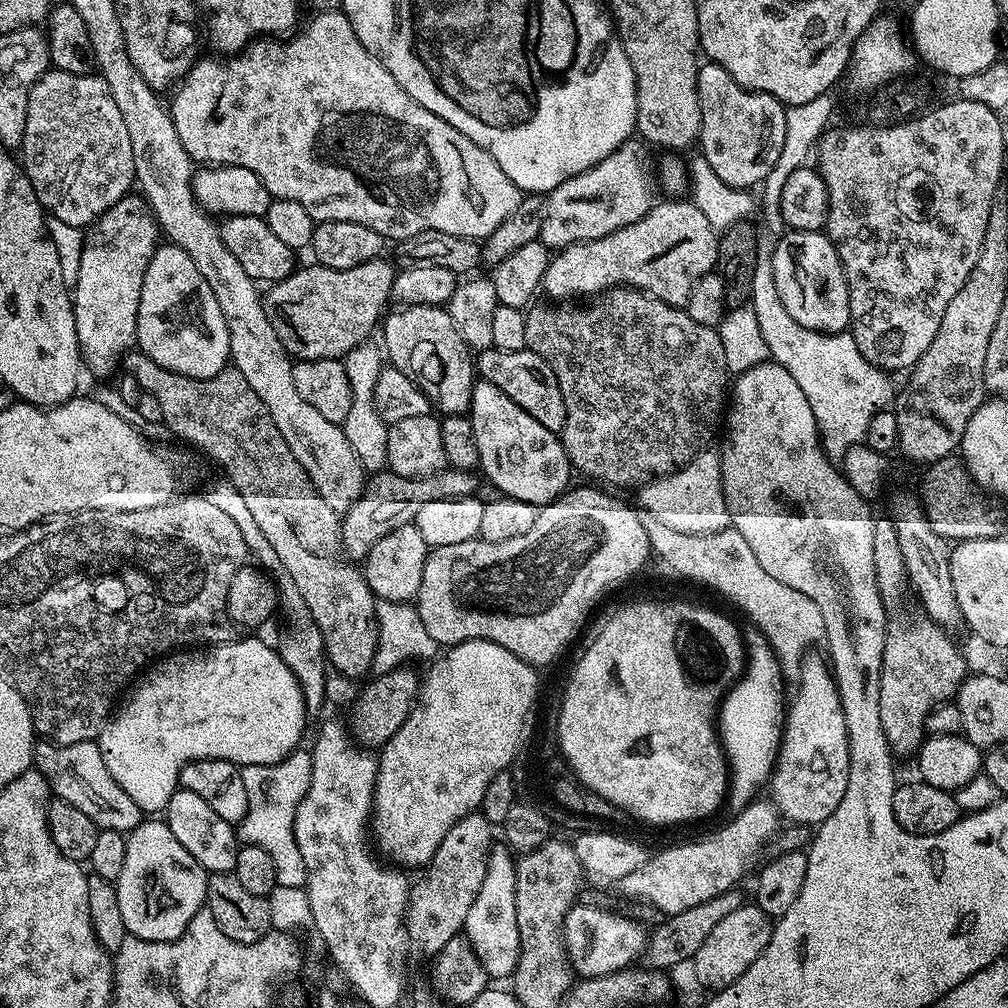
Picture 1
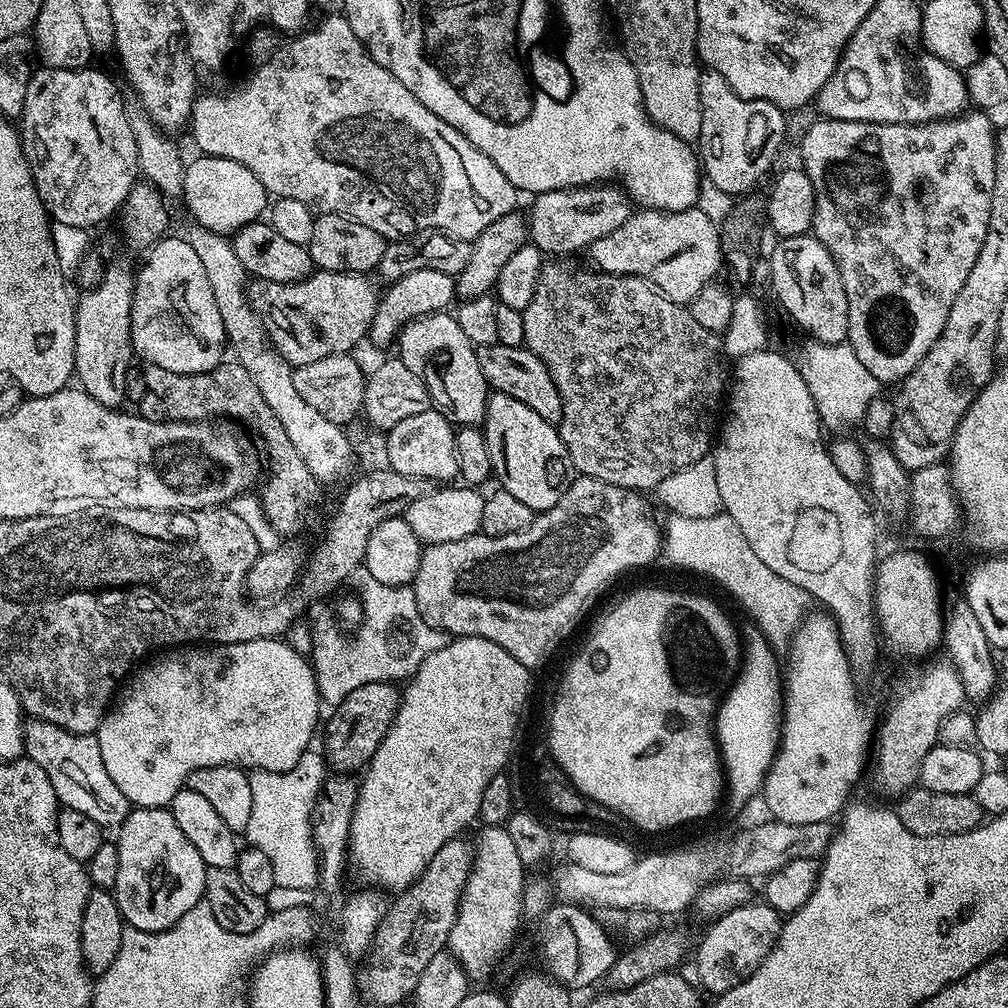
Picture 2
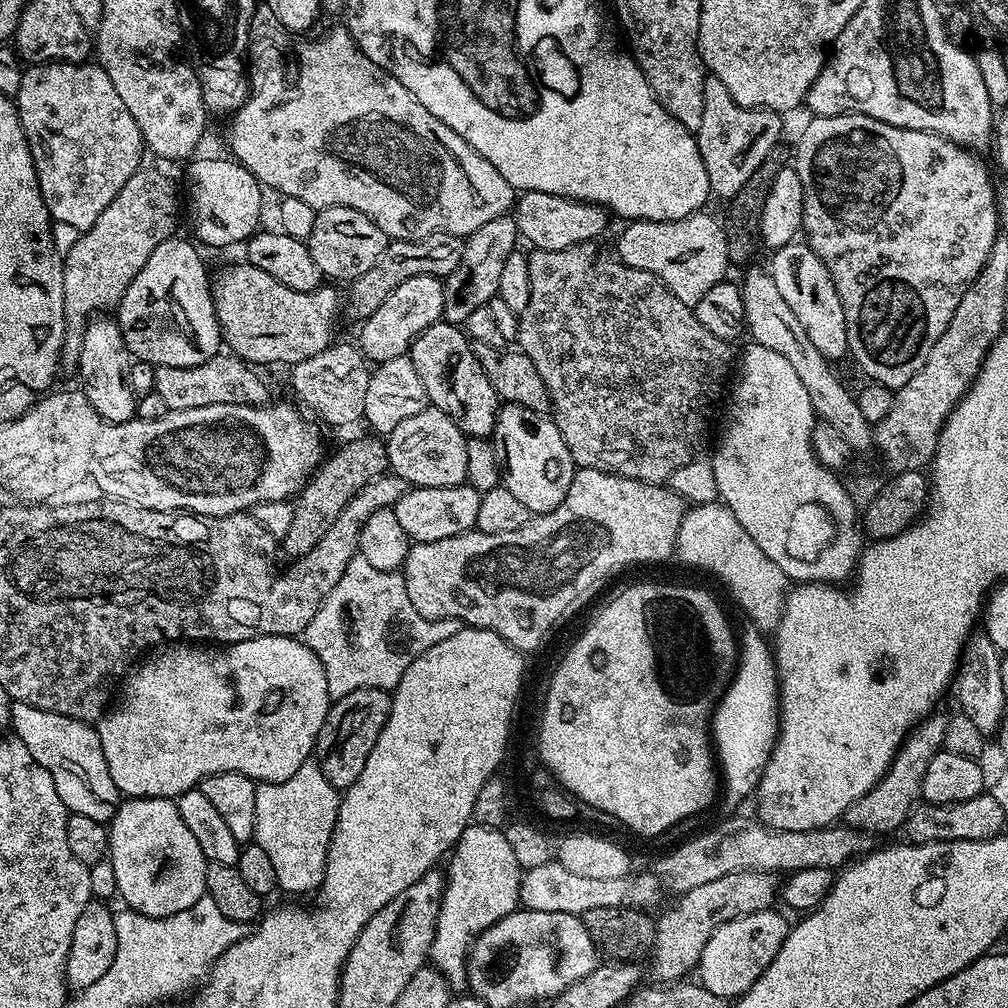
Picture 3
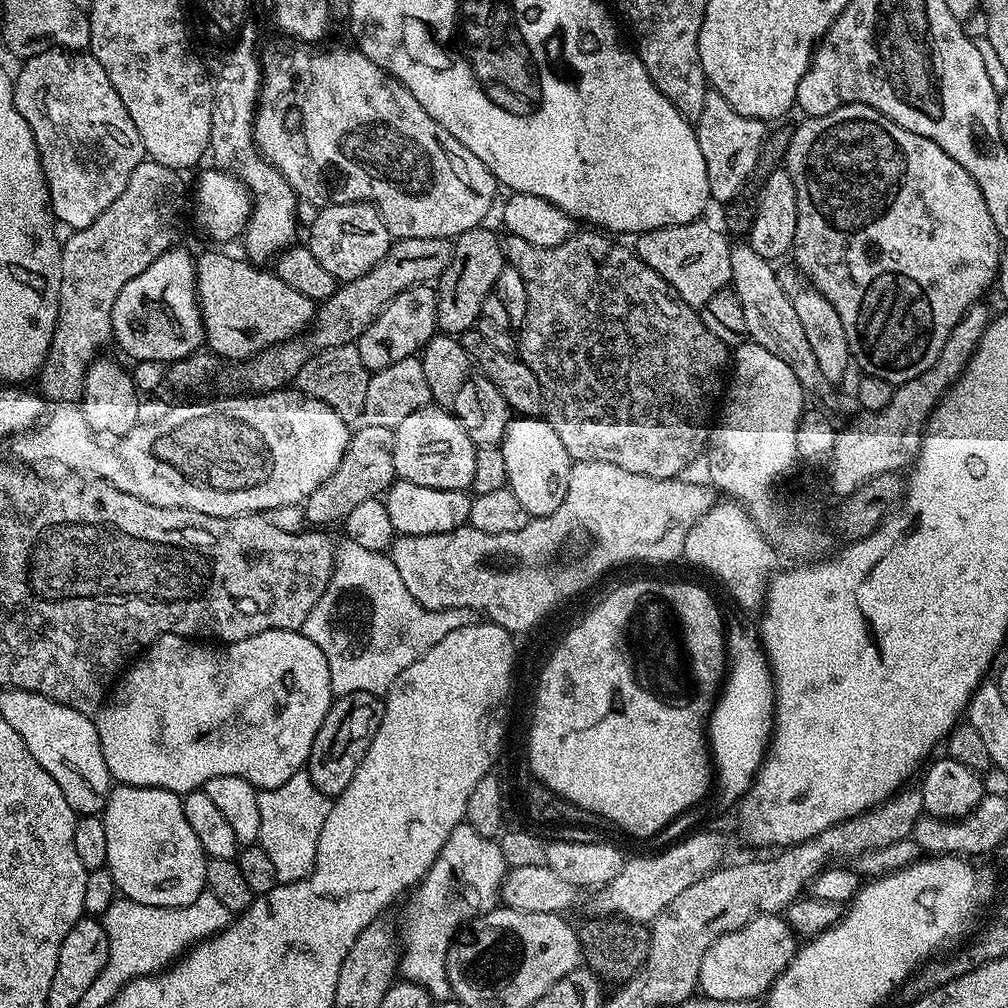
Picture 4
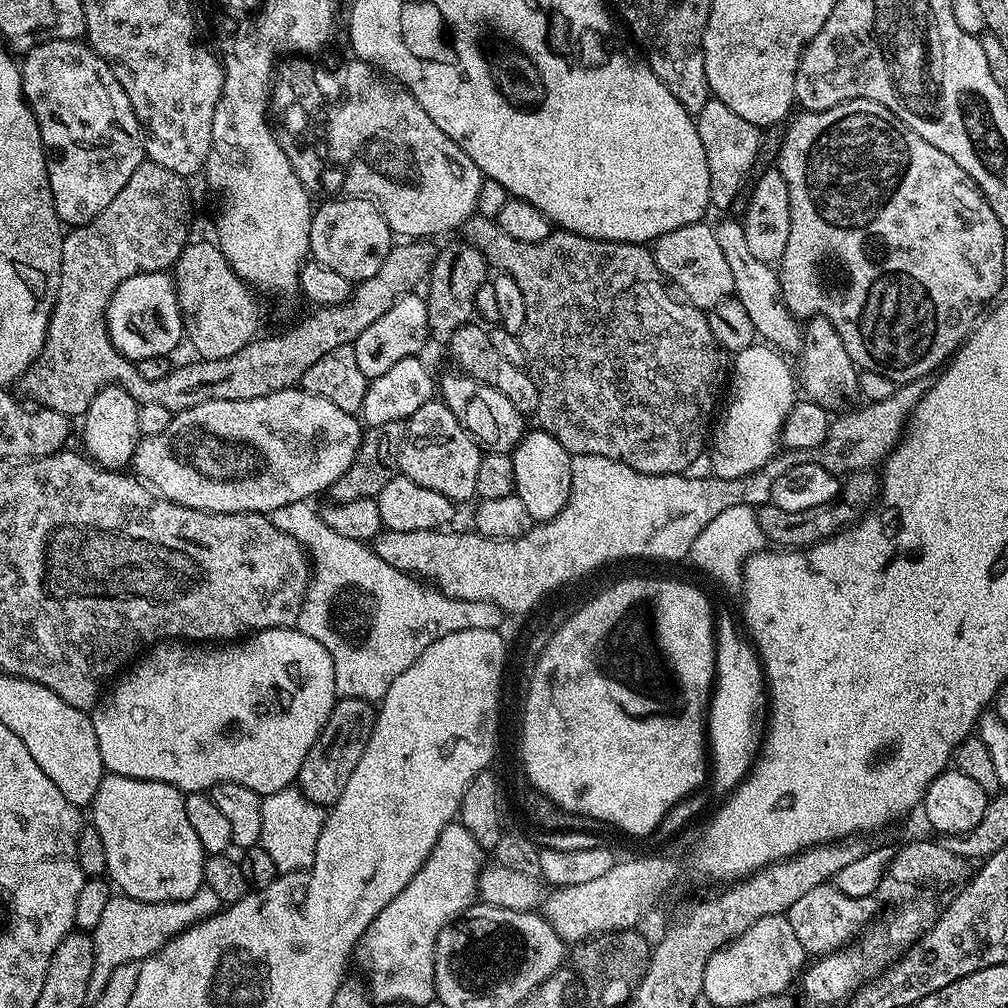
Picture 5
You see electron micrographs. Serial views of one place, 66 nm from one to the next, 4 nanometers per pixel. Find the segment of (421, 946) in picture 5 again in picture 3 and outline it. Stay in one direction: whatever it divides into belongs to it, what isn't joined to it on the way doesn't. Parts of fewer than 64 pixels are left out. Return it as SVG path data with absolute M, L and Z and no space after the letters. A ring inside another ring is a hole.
M475 822L460 835L447 864L444 897L440 899L436 933L428 955L449 985L460 990L466 984L468 950L474 937L517 911L522 869L501 829L487 828Z

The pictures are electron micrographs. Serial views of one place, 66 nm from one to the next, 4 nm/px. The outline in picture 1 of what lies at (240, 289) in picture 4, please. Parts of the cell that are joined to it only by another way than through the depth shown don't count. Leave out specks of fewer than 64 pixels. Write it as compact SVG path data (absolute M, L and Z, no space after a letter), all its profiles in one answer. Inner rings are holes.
M377 258L370 262L362 262L362 266L354 266L350 270L334 270L322 264L313 263L312 268L297 267L285 280L275 281L269 292L263 293L266 318L274 326L274 334L282 342L288 355L301 360L340 360L353 352L358 345L365 343L372 331L377 331L382 317L392 300L392 287L397 269L391 259Z

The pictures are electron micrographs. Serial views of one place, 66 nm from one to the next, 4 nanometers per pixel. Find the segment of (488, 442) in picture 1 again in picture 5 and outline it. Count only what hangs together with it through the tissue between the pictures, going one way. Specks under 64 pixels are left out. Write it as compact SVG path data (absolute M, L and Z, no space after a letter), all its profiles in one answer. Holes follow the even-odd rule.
M529 431L520 439L520 445L513 448L510 455L514 462L515 495L522 498L526 510L534 522L554 518L566 506L572 493L572 456L548 432Z

